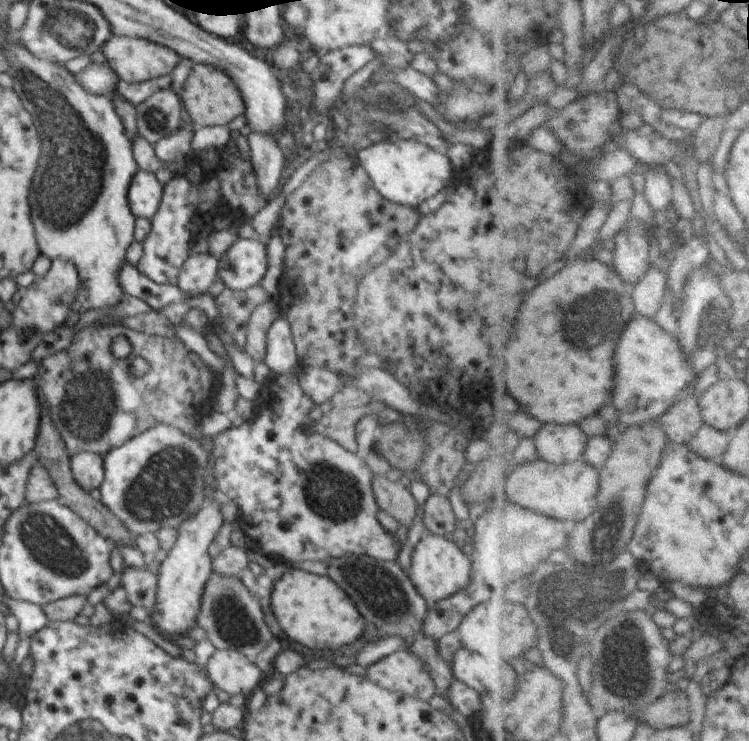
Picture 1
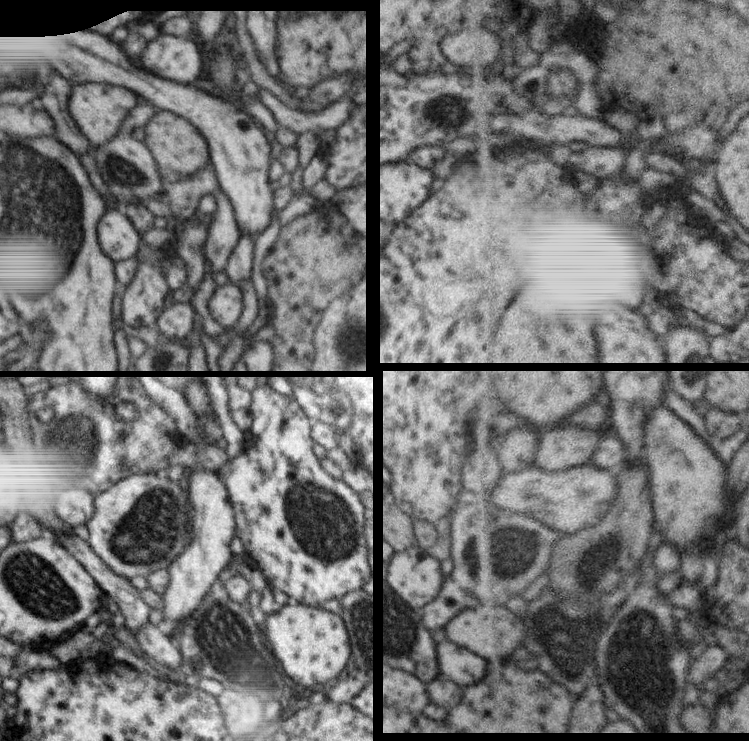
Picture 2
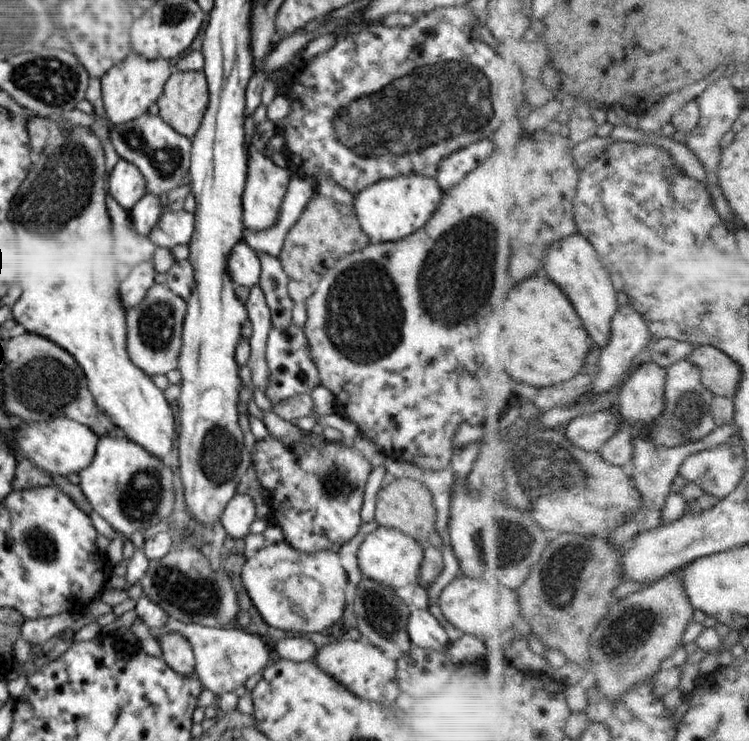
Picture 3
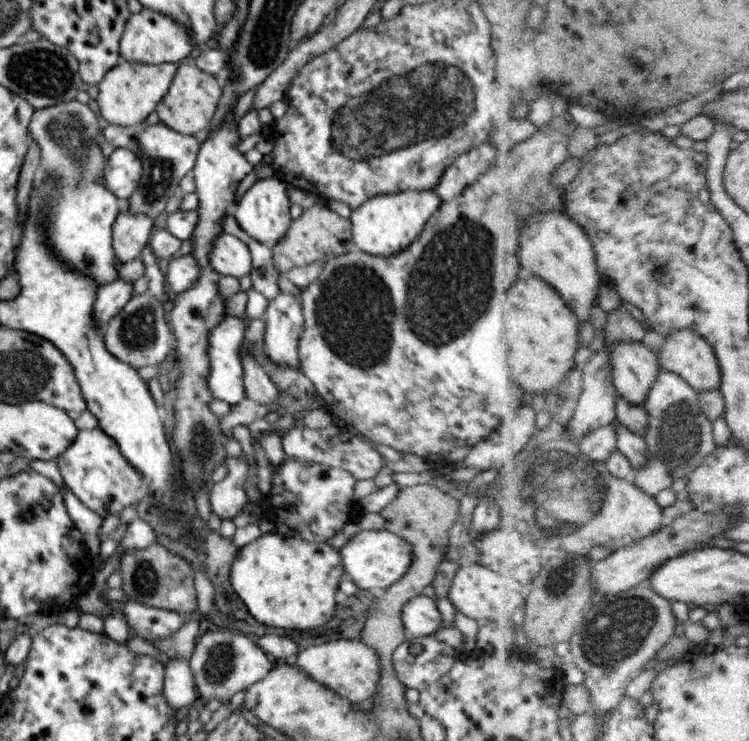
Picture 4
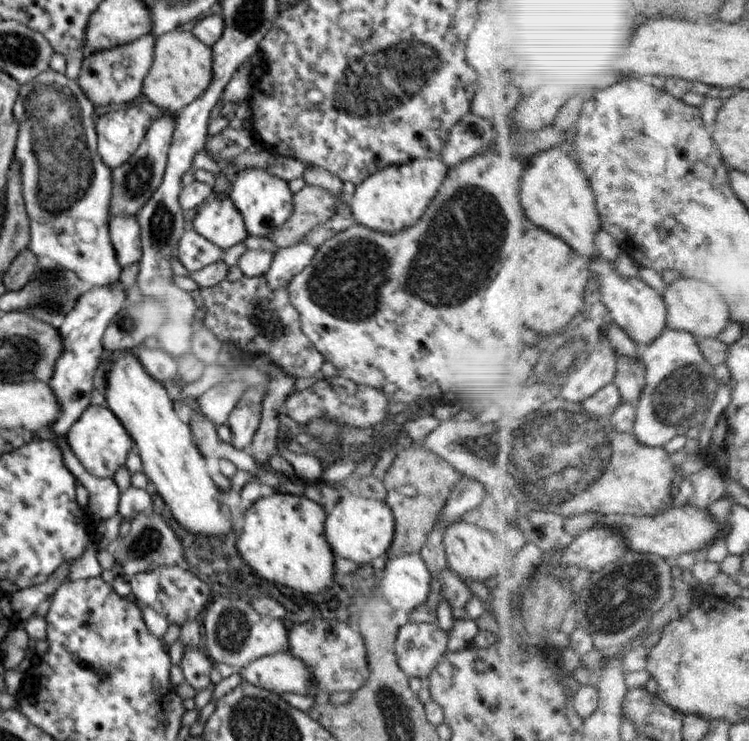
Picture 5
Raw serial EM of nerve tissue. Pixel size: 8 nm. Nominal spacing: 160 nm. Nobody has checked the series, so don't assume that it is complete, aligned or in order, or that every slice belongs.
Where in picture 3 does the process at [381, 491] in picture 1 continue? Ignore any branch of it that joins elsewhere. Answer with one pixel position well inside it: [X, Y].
[406, 505]

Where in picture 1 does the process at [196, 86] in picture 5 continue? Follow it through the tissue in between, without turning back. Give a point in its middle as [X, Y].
[212, 98]

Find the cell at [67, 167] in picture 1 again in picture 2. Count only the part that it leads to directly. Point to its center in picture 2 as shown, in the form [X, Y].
[50, 199]

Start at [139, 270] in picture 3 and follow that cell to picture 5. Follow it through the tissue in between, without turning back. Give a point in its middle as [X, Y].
[84, 327]

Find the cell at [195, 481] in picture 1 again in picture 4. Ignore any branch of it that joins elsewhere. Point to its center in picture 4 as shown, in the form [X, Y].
[93, 468]

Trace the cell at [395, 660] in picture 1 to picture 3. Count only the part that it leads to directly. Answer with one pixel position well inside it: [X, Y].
[368, 673]

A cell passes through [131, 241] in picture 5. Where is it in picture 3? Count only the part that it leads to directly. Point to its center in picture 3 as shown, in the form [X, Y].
[143, 216]

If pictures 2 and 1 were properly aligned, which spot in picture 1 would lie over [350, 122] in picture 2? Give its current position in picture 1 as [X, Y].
[377, 84]

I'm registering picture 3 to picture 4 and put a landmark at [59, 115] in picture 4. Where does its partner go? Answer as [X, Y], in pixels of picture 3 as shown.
[55, 123]

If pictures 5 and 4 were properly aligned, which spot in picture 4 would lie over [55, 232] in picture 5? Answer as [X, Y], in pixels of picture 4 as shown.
[48, 247]

